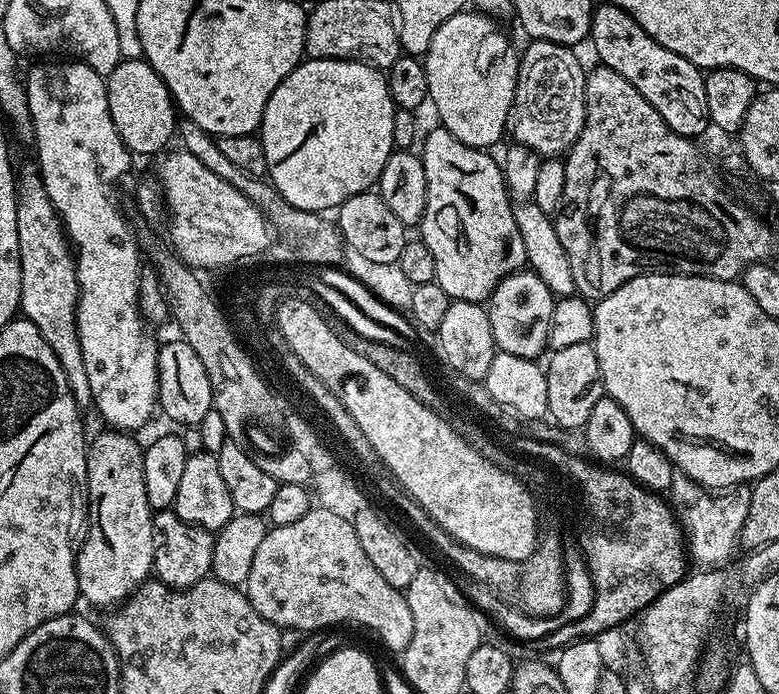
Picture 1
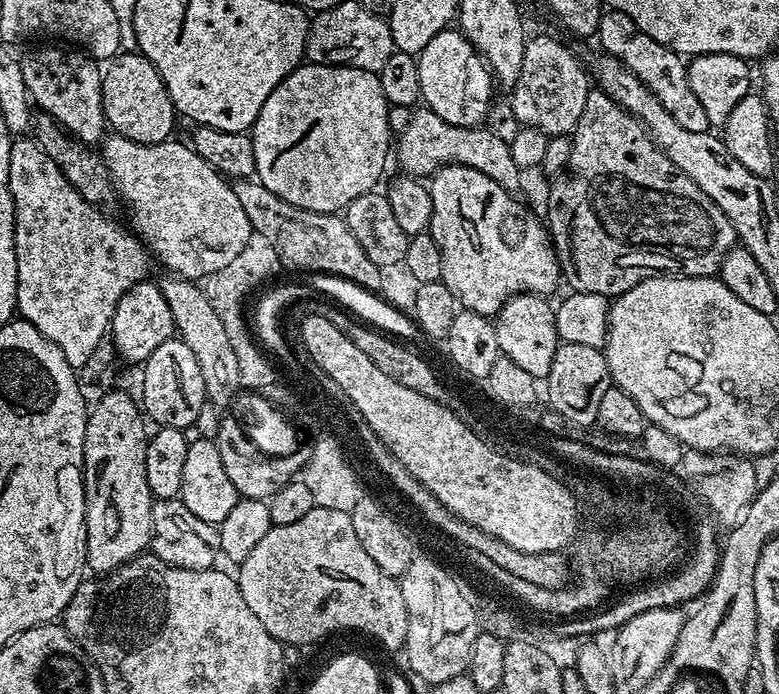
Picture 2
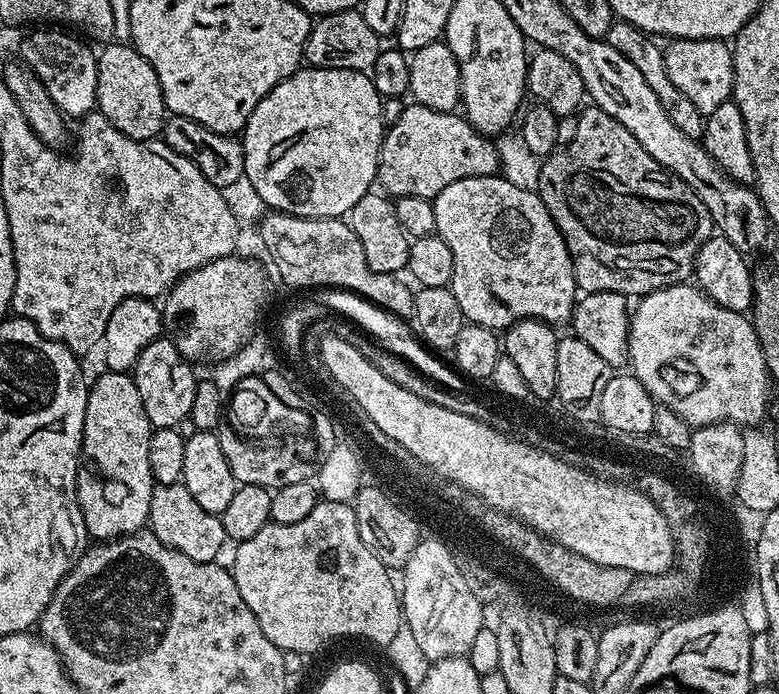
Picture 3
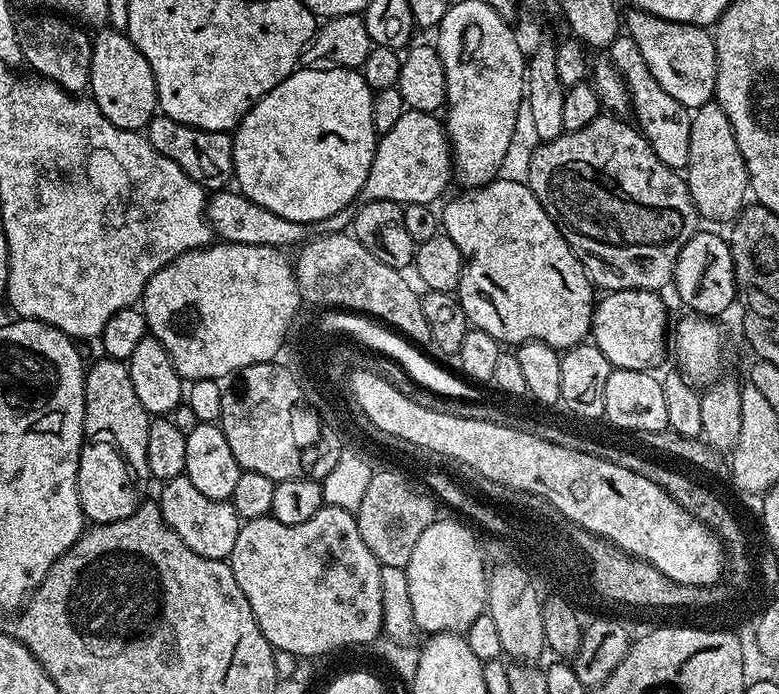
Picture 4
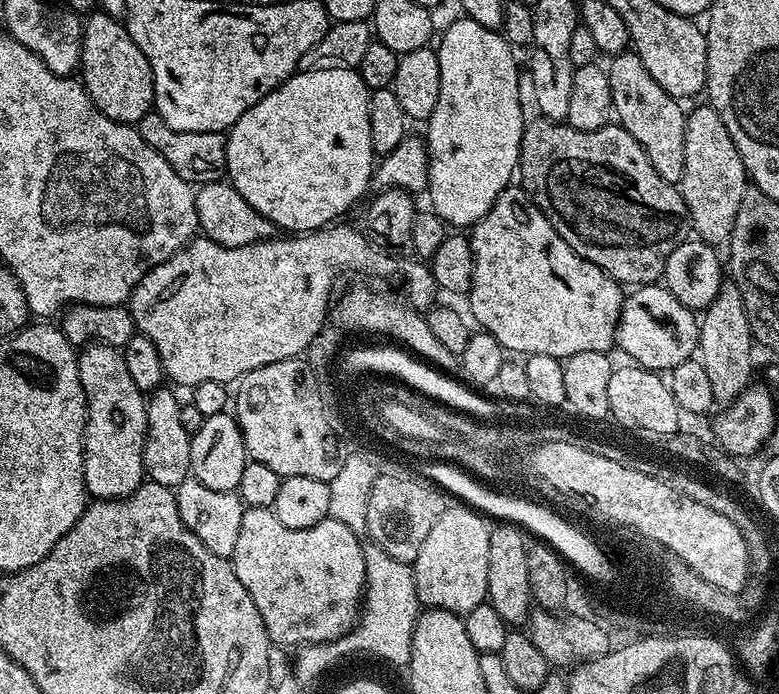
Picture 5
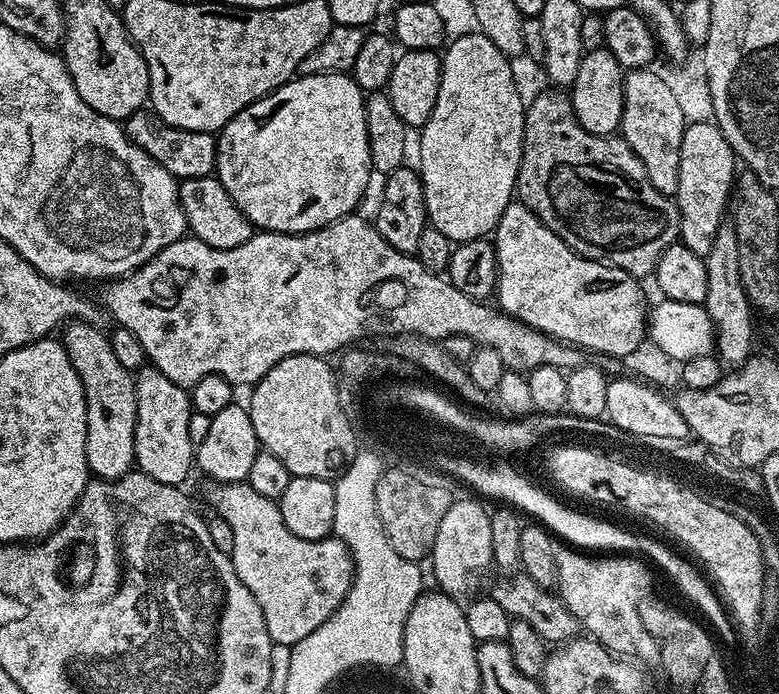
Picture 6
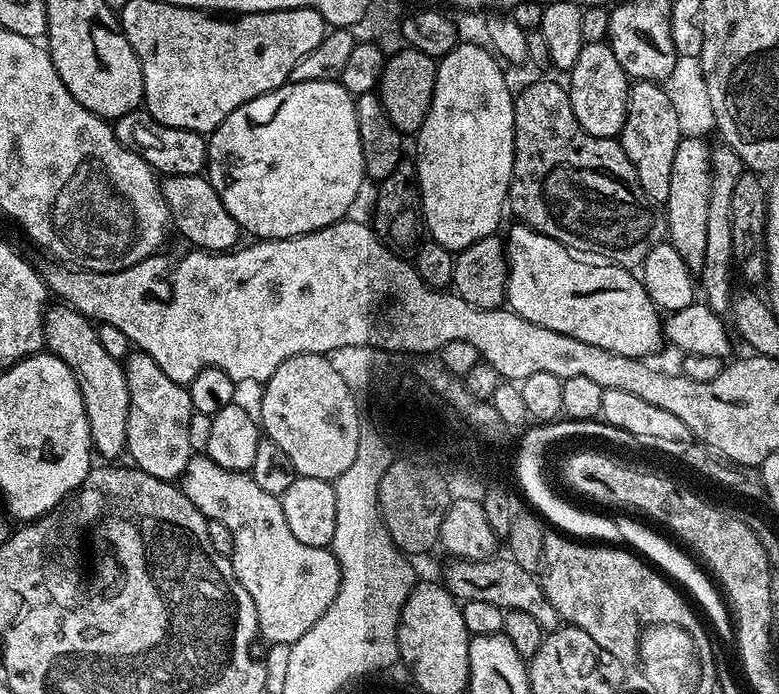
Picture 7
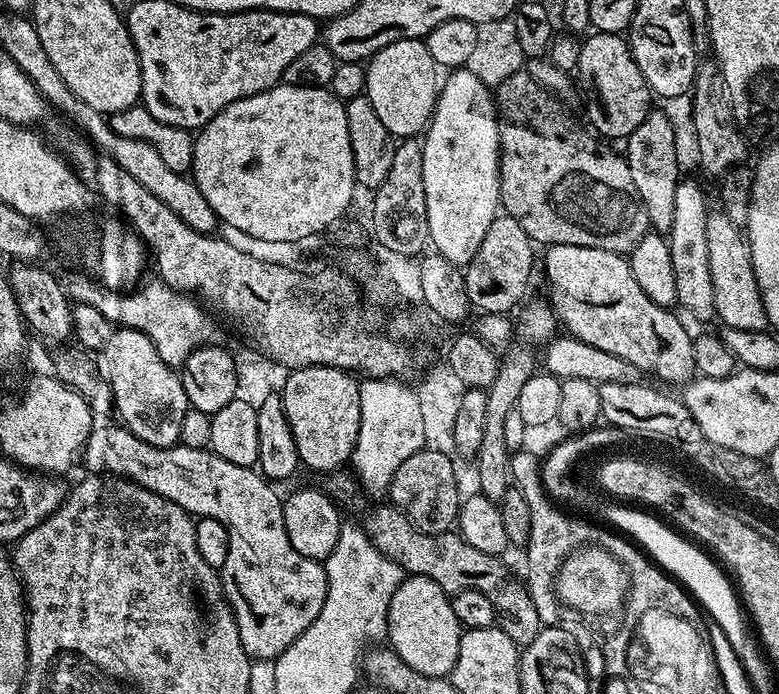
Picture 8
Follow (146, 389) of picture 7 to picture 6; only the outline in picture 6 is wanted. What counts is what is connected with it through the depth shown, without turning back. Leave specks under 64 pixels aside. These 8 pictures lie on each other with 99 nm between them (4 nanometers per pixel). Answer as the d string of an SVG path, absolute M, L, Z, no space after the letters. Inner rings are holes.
M145 366L139 369L136 382L136 437L134 438L135 467L150 478L158 478L158 482L166 482L177 486L183 485L188 471L194 468L194 436L192 440L192 416L194 409L189 393L179 388L166 374L157 368Z

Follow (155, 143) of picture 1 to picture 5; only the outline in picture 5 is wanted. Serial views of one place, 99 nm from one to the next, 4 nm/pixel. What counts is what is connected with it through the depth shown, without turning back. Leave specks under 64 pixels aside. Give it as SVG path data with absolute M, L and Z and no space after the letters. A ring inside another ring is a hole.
M96 10L87 19L82 24L84 37L79 67L79 71L84 72L83 86L94 106L106 114L106 118L116 120L119 124L139 125L140 119L154 108L154 82L150 62L146 54L138 50L127 27L117 17Z

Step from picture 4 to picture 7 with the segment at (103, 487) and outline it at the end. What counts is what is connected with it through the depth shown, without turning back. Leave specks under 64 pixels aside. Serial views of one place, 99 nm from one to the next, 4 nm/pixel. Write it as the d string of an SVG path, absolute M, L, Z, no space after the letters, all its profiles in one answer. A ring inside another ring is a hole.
M63 302L57 303L57 305L57 308L49 307L44 312L44 348L51 352L52 355L62 358L62 362L66 362L66 366L70 366L70 370L78 382L82 402L86 406L86 418L90 422L93 449L99 455L101 452L104 456L121 455L123 457L128 447L128 434L130 431L128 423L130 398L128 397L124 365L121 361L110 358L110 354L106 354L102 342L98 342L97 325L89 317L81 316L79 312L75 312L73 308L68 307Z

